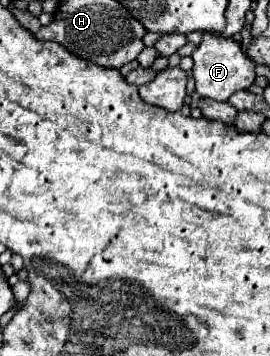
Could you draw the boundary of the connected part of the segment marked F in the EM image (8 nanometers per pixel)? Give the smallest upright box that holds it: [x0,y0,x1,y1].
[192,33,254,101]

